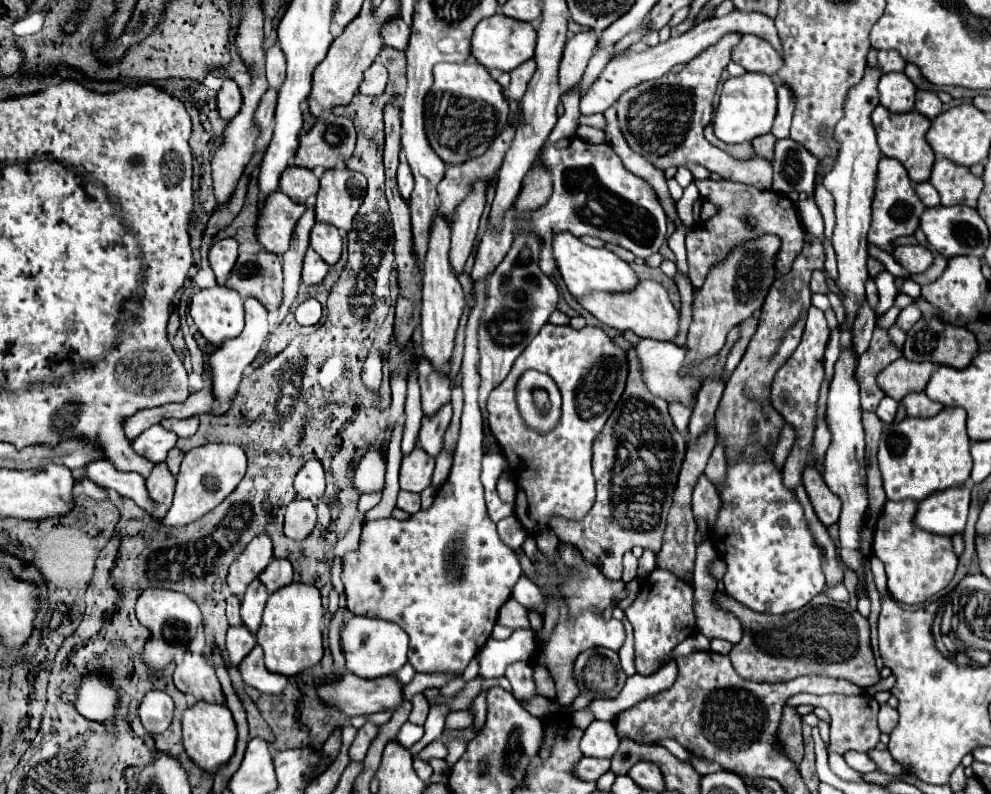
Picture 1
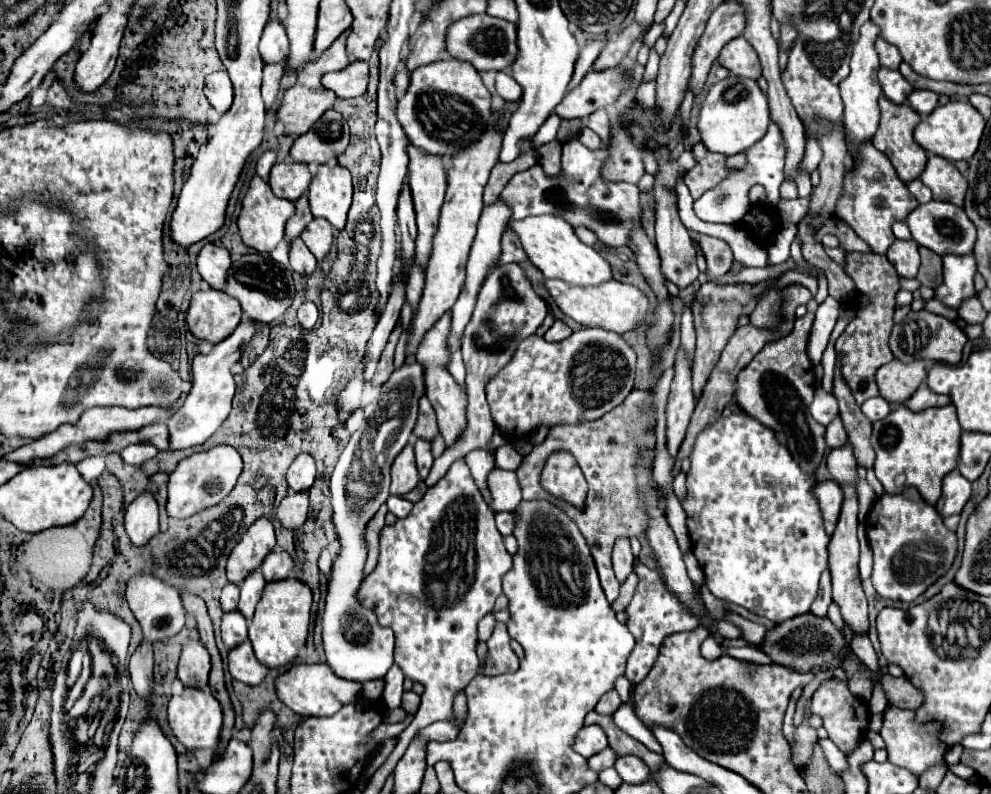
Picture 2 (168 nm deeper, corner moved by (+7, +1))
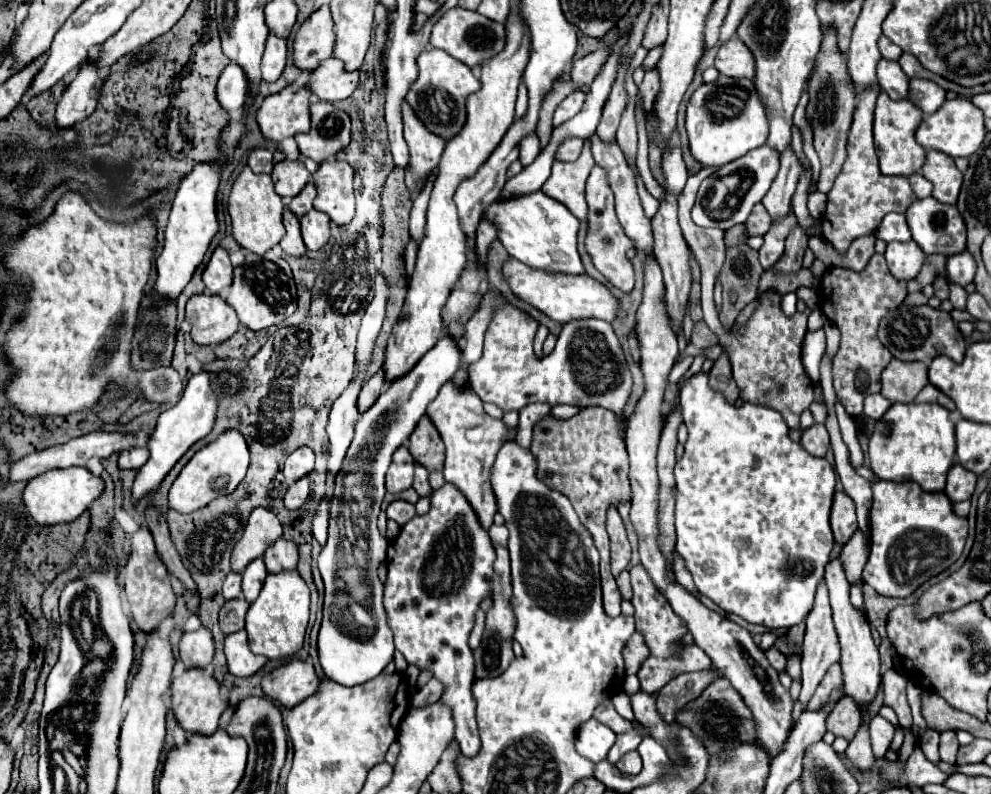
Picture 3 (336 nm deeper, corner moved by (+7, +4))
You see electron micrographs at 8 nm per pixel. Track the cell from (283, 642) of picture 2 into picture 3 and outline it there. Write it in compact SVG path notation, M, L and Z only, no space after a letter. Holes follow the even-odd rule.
M282 571L268 575L258 599L246 613L246 631L250 651L268 659L292 657L302 649L310 615L310 591L298 571Z

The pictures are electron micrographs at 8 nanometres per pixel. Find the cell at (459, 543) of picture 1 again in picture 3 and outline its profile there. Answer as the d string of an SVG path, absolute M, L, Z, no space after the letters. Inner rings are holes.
M446 483L432 493L430 511L422 517L408 521L400 535L388 545L388 579L384 585L384 607L388 613L388 625L394 633L396 649L406 657L408 663L430 669L438 681L444 683L442 703L450 705L456 723L456 739L460 743L462 755L474 757L480 751L480 735L474 717L474 697L470 687L474 683L474 657L468 645L470 631L474 627L474 613L480 607L480 601L490 593L490 577L494 575L494 549L488 533L478 525L474 511L470 509L466 497Z

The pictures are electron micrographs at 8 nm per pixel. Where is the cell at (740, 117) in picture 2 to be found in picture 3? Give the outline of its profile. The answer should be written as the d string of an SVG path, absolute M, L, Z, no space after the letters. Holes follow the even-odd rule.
M720 75L714 83L700 85L686 105L686 133L690 153L702 167L722 167L744 157L744 153L762 147L766 143L766 109L762 109L762 101L758 101L758 93L754 93L754 83L750 79L732 79Z

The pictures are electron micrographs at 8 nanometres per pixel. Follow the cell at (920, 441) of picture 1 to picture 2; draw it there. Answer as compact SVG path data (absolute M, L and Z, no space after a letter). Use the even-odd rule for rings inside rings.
M954 404L926 408L924 412L910 412L906 406L898 406L890 412L890 416L874 422L872 426L876 478L888 494L898 494L904 488L914 486L928 504L936 504L942 492L942 478L958 464L960 436L962 428L956 420Z

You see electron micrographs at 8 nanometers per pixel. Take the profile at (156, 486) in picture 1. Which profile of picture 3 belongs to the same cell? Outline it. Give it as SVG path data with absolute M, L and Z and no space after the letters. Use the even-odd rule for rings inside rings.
M140 527L140 531L132 535L132 555L126 563L126 567L122 569L122 583L124 583L124 593L126 593L126 601L130 605L132 619L144 633L150 633L174 611L176 595L172 591L166 567L156 553L148 527Z

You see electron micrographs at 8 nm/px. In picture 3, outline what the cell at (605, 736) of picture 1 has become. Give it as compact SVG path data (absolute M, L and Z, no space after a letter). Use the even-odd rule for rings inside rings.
M588 719L584 725L580 725L576 733L576 751L588 757L592 763L598 763L606 759L614 741L616 733L610 731L610 727L596 719Z

